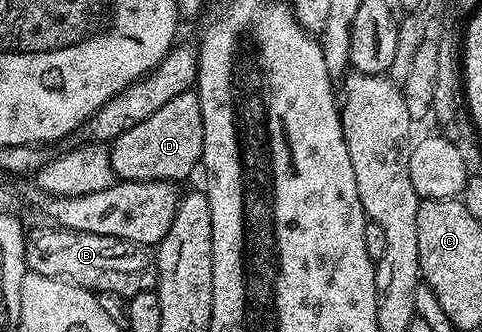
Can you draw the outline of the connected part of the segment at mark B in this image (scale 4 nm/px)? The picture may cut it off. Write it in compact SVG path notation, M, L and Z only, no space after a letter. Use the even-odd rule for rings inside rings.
M45 226L49 227L30 230L25 237L25 266L32 274L63 279L94 293L119 293L122 297L156 288L155 255L146 244L103 237L103 233L79 233L66 227Z

